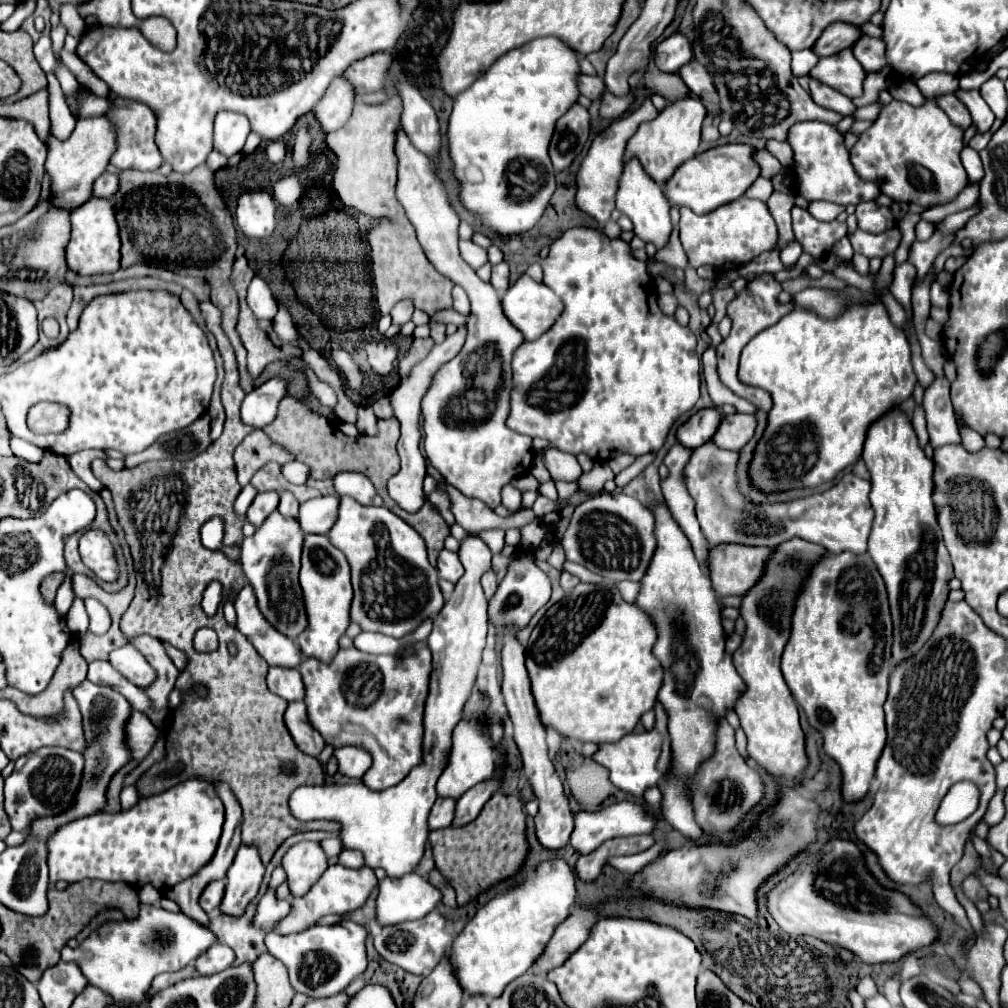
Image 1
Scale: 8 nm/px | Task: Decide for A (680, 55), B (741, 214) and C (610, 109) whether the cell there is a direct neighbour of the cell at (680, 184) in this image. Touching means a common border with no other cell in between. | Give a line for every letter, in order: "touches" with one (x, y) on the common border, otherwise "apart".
A: apart
B: touches (712, 209)
C: apart

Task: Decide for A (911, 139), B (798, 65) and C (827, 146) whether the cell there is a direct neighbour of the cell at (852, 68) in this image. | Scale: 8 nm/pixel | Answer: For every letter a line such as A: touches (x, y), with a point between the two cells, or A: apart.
A: apart
B: touches (815, 65)
C: apart

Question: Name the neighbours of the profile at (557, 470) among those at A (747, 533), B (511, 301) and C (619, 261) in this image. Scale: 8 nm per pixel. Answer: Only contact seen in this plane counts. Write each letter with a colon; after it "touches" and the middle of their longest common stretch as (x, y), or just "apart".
A: apart
B: apart
C: touches (563, 451)

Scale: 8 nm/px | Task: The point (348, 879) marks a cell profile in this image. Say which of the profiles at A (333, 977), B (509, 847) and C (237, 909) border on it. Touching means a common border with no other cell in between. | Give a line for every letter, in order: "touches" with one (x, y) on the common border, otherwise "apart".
A: touches (294, 933)
B: apart
C: apart

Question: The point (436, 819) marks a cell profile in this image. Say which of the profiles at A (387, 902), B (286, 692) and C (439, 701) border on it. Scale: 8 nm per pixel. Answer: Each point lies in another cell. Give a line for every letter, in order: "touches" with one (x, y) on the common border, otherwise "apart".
A: apart
B: apart
C: touches (429, 814)

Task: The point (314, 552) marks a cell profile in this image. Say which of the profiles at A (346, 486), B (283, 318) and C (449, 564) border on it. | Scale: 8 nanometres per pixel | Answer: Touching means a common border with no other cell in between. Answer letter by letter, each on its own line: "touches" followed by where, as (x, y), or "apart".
A: apart
B: apart
C: apart

